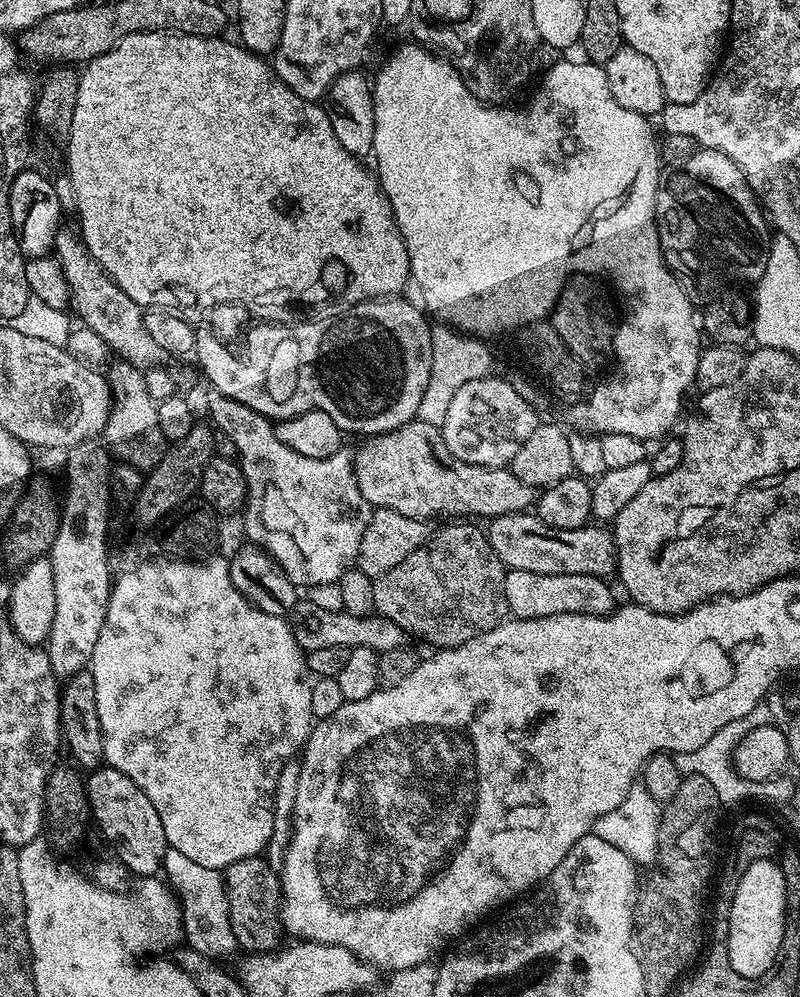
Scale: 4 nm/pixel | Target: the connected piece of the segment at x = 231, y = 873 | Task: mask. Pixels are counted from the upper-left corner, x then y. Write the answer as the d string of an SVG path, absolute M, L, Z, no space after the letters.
M263 855L242 858L230 865L229 868L223 869L222 872L224 892L228 896L229 918L233 926L236 947L240 950L245 948L243 951L248 954L273 953L281 947L282 925L278 919L280 914L280 897L282 895L280 877L277 869L275 867L272 869L264 859Z

